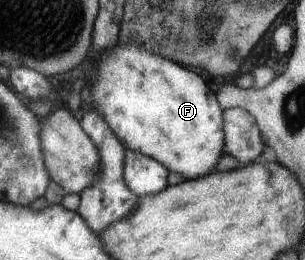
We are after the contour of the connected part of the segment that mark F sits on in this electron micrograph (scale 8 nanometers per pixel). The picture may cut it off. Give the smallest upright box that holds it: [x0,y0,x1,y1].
[86,45,225,179]

